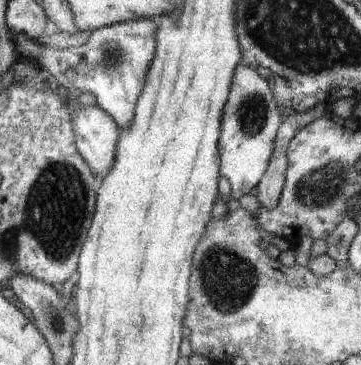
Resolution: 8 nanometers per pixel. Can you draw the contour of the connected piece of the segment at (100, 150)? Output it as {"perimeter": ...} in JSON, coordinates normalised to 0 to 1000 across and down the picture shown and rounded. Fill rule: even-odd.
{"perimeter":[[[180,252],[183,293],[199,301],[211,403],[255,474],[283,490],[316,452],[330,351],[269,288],[230,293]]]}

